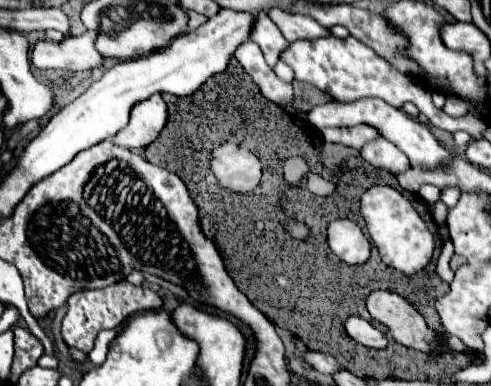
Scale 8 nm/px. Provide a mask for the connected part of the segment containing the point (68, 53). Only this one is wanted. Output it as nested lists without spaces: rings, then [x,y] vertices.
[[[90,30],[80,36],[68,36],[62,42],[44,40],[32,50],[36,68],[56,68],[66,72],[86,72],[104,66],[104,56],[94,48],[96,34]]]

